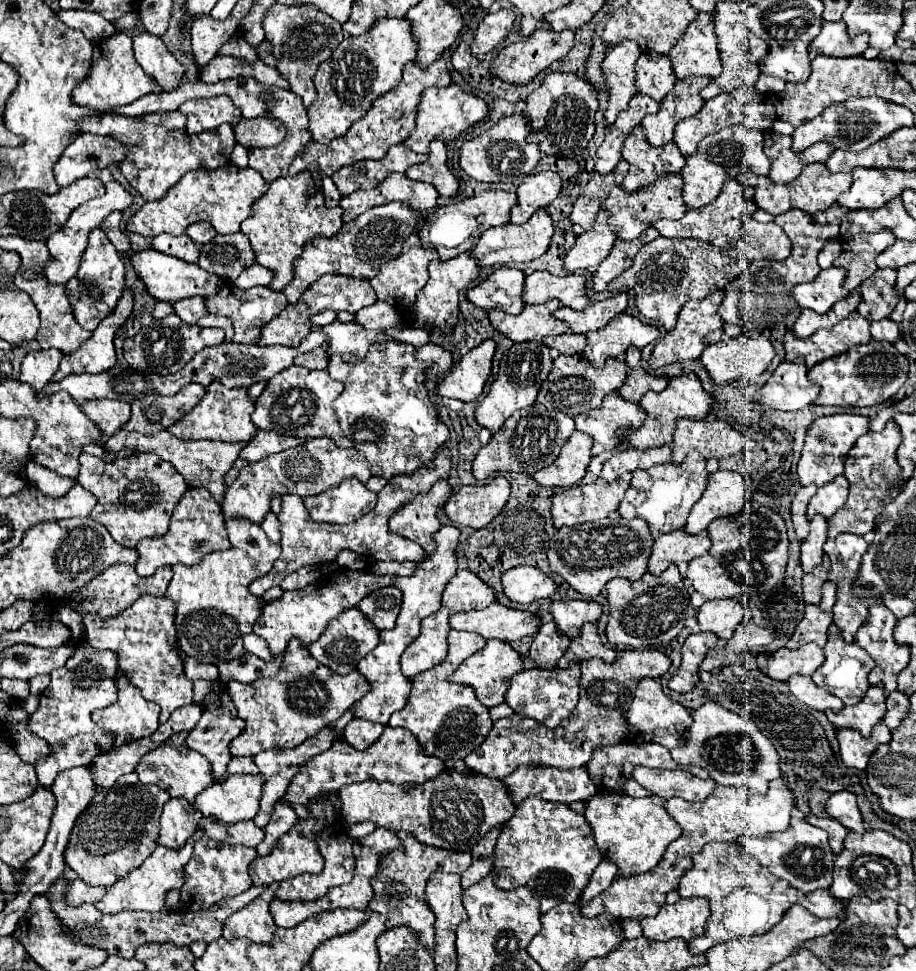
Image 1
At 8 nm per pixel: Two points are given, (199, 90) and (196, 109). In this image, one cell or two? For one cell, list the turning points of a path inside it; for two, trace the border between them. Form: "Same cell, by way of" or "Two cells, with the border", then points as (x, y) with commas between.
Two cells, with the border (178, 110), (184, 102), (190, 100), (201, 100), (213, 98), (217, 95), (226, 95), (228, 98), (231, 98), (234, 106), (241, 109), (243, 117)

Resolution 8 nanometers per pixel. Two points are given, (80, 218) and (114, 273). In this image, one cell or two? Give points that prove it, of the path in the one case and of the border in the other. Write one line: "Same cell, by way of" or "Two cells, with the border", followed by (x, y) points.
Two cells, with the border (65, 285), (78, 272), (82, 254), (86, 251), (88, 245), (90, 232), (100, 227)

